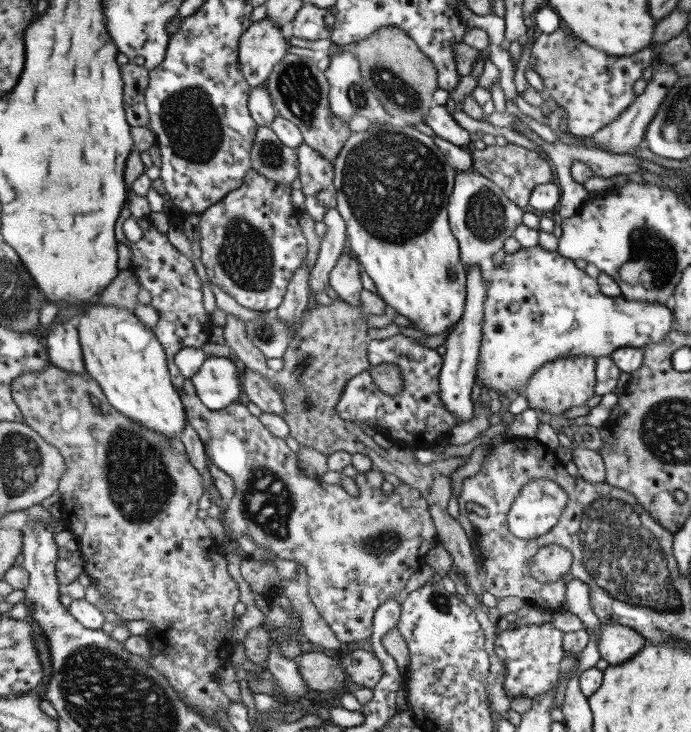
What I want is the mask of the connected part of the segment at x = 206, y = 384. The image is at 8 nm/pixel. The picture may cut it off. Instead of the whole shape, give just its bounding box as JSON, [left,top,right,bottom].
[191,355,243,410]

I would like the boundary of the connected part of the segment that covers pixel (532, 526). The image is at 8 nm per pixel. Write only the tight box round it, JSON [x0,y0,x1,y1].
[508,478,572,540]

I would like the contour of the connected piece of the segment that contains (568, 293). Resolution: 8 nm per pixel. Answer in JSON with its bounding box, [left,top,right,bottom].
[477,246,675,396]

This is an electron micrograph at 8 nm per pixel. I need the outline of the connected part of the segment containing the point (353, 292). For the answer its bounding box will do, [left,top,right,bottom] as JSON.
[330,252,363,305]

